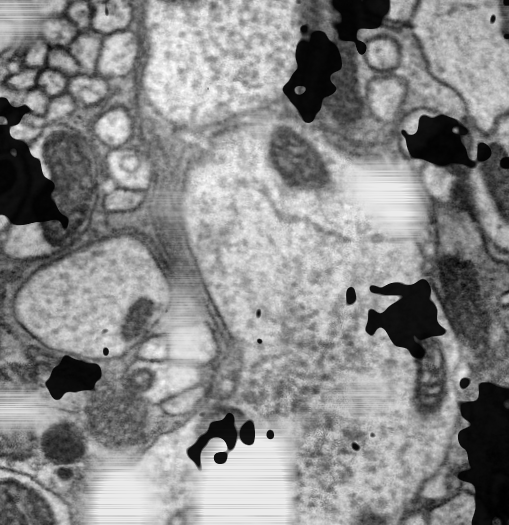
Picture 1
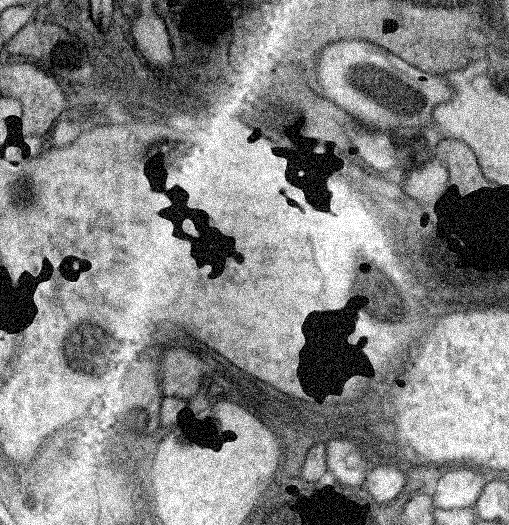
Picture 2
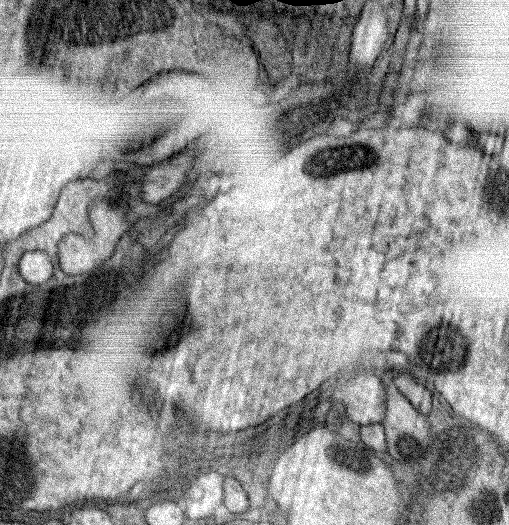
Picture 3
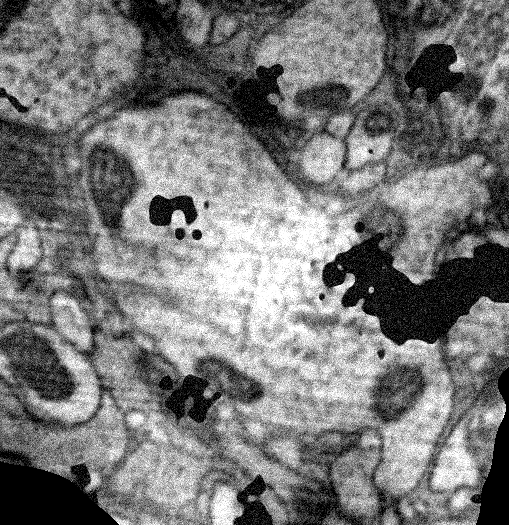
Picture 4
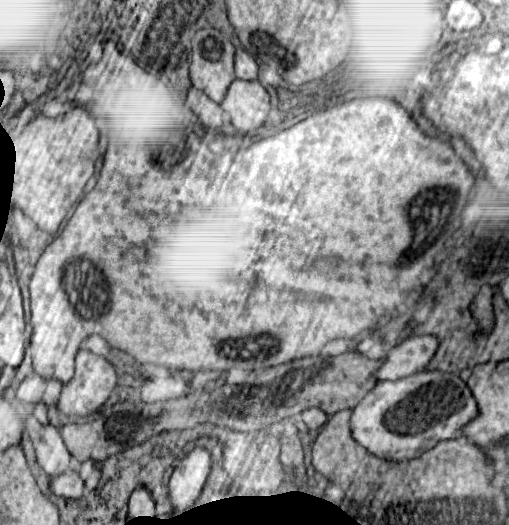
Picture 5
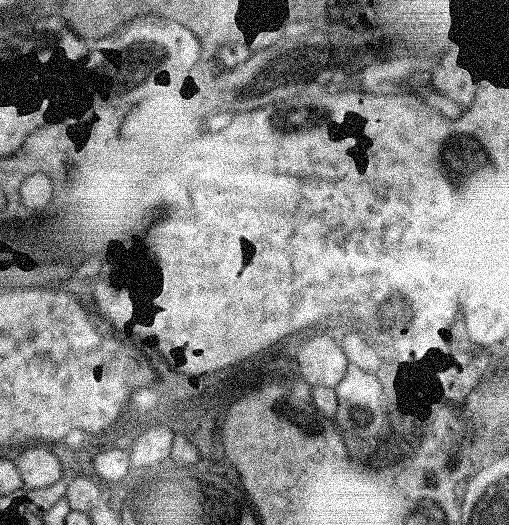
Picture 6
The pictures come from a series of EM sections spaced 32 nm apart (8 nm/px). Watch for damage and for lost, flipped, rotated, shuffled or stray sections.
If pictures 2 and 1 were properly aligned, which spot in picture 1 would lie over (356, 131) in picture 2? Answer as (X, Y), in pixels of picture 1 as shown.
(456, 208)

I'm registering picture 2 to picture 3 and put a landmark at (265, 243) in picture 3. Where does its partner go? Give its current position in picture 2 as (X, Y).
(271, 213)

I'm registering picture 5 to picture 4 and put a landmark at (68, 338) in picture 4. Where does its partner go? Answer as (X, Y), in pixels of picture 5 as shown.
(409, 372)

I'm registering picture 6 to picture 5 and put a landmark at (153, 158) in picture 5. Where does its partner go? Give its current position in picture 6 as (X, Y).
(409, 301)

